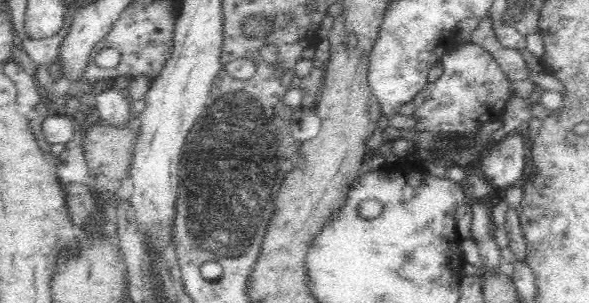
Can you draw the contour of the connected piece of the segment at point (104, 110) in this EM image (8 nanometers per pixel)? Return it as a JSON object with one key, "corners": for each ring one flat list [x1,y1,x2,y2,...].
{"corners":[[113,86,96,95,100,120,113,127,121,127,129,121,131,99,127,91,118,91]]}

